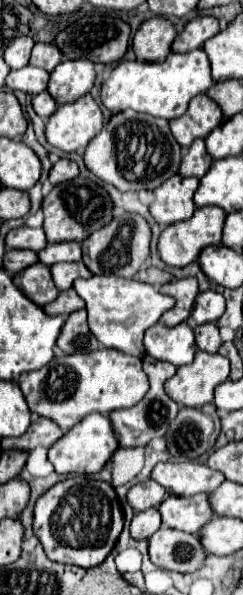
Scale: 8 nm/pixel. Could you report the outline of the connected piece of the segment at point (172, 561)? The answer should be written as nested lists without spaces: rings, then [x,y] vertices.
[[[162,526],[150,536],[148,544],[150,560],[162,570],[192,574],[204,566],[206,552],[200,544],[198,534],[188,534]]]

